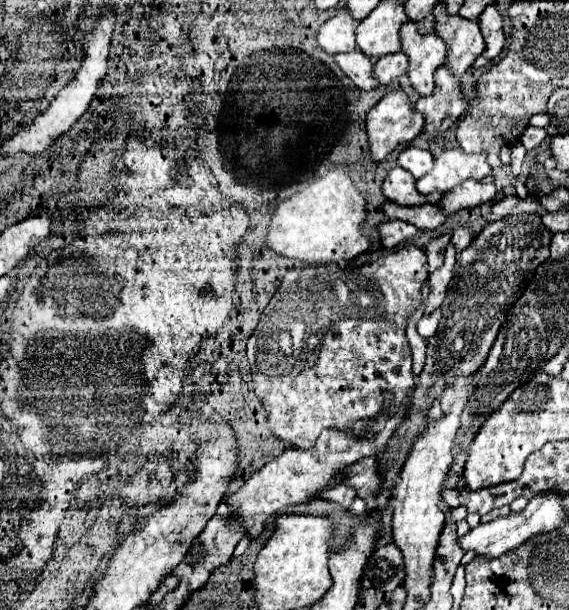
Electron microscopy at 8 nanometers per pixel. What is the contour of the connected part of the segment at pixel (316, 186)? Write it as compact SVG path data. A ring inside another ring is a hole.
M336 167L276 207L266 243L276 253L302 259L310 265L352 261L372 245L372 239L362 233L366 217L364 195L350 181L348 173Z

